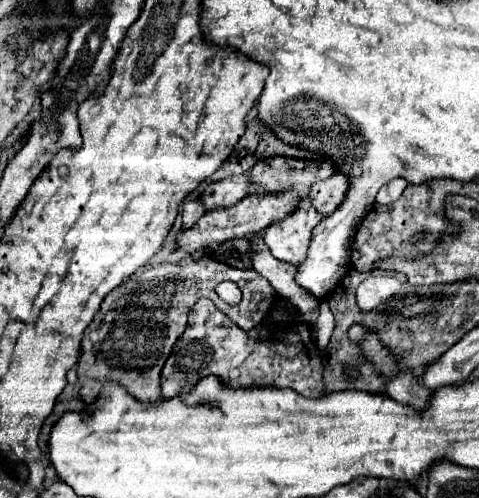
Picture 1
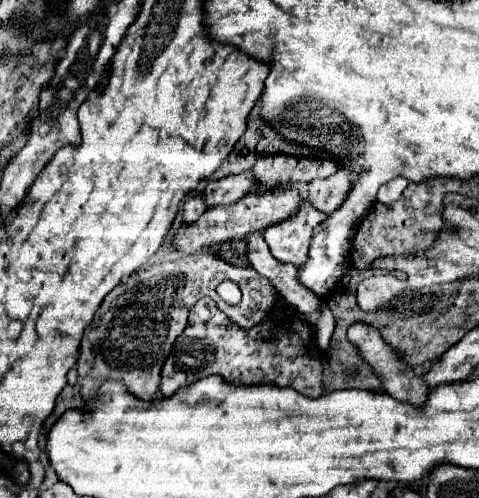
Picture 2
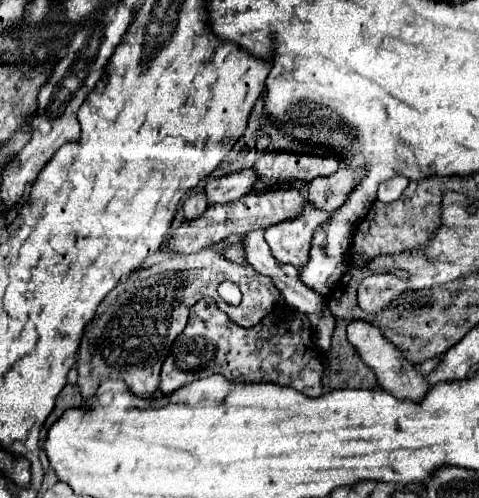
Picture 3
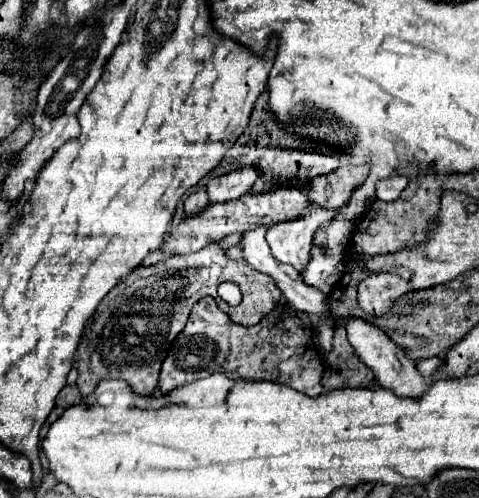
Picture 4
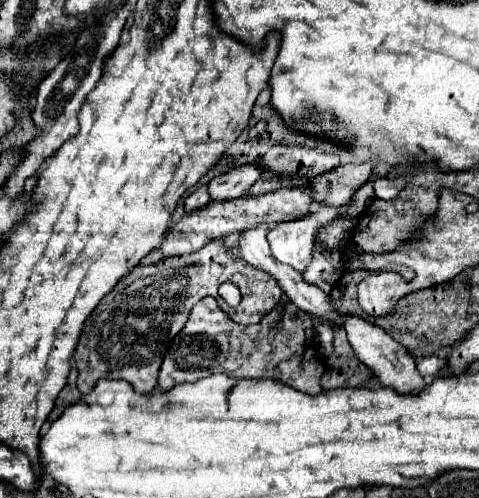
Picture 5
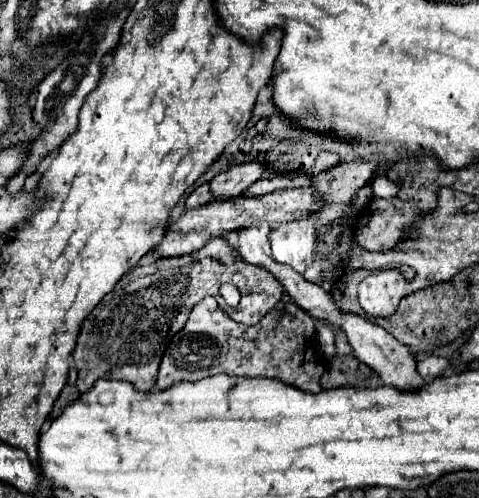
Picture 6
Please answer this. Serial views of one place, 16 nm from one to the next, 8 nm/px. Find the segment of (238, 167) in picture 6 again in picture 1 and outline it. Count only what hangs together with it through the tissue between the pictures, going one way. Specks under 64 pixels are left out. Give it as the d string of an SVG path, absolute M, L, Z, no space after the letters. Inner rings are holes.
M242 174L242 176L232 176L228 180L220 180L206 186L204 194L200 196L200 202L204 204L204 212L236 204L248 194L248 184L250 184L248 174Z

